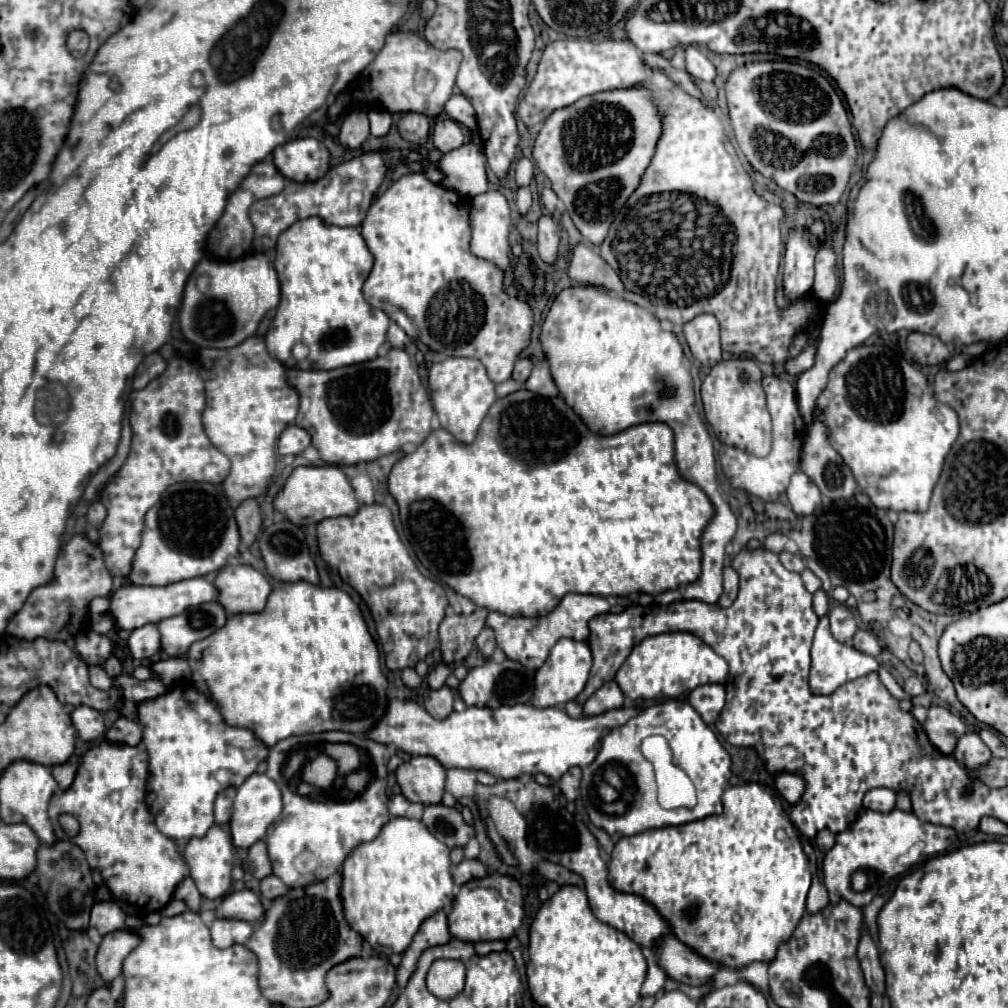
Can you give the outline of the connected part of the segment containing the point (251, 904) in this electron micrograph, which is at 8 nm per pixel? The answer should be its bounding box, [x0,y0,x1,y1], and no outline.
[216,889,264,923]

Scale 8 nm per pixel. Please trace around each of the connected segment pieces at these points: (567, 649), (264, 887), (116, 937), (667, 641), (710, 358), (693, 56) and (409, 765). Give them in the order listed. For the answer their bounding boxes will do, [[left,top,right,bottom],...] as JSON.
[[534,639,592,707],[260,875,288,899],[96,929,140,983],[616,633,728,699],[684,313,722,367],[686,45,716,81],[396,757,446,803]]

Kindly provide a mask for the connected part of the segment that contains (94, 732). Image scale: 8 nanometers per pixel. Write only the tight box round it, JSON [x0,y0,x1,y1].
[72,707,106,741]

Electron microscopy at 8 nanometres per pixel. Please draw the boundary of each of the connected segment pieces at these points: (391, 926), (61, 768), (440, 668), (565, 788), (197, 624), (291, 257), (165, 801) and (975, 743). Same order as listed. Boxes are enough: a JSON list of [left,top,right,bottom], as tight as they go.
[[340,819,454,953],[52,755,78,791],[428,663,450,689],[558,767,582,801],[158,601,226,657],[264,217,390,369],[138,685,268,839],[954,733,992,771]]

